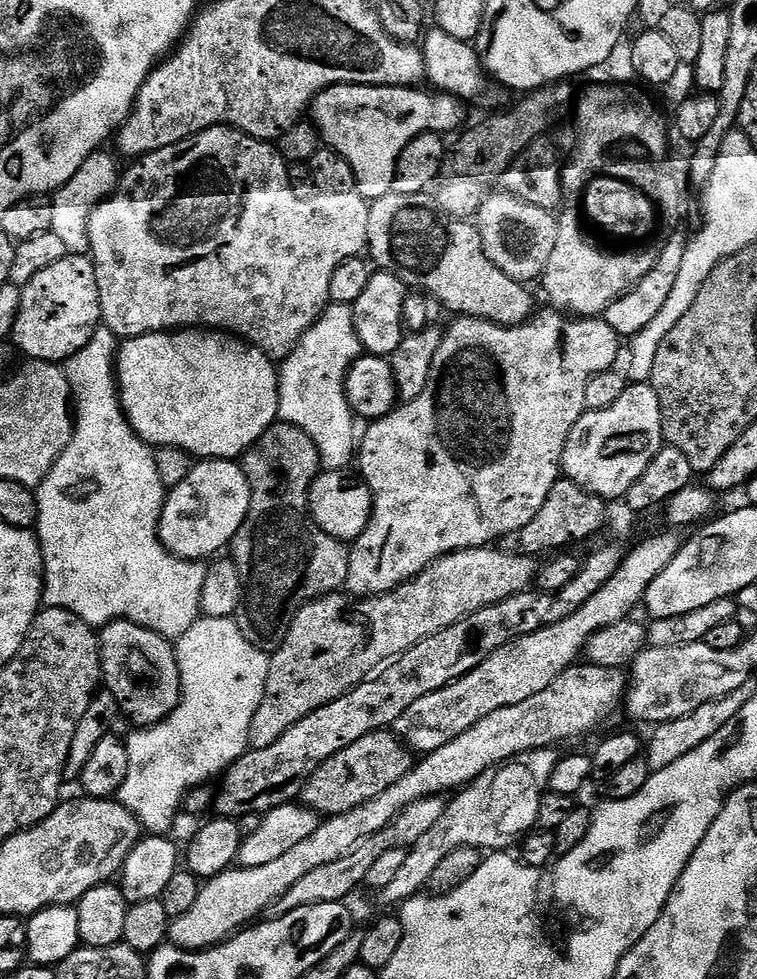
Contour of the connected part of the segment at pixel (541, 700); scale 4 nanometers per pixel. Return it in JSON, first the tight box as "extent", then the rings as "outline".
{"extent":[167,662,626,952],"outline":[[[580,662],[567,668],[561,676],[554,678],[554,682],[550,682],[550,686],[546,686],[546,690],[542,690],[542,694],[534,694],[534,698],[526,698],[526,702],[518,702],[518,706],[506,706],[502,710],[494,710],[494,714],[486,714],[486,718],[474,722],[470,730],[458,734],[458,738],[446,742],[446,746],[417,759],[412,769],[398,782],[394,782],[390,790],[382,790],[378,798],[370,798],[370,802],[362,802],[362,806],[354,806],[354,810],[346,810],[346,814],[327,817],[318,826],[318,830],[310,834],[310,838],[298,842],[298,846],[293,846],[286,854],[282,854],[282,858],[270,862],[270,866],[254,866],[253,868],[233,866],[228,871],[203,881],[199,885],[200,893],[193,898],[192,905],[177,920],[175,917],[169,923],[167,943],[184,952],[202,952],[206,948],[215,948],[217,944],[223,944],[229,936],[251,925],[257,918],[263,917],[265,915],[263,912],[267,908],[269,911],[278,903],[282,894],[286,894],[286,890],[294,886],[294,882],[298,882],[313,870],[318,870],[318,866],[327,866],[329,862],[336,862],[338,858],[344,858],[346,854],[350,854],[350,850],[354,850],[362,841],[370,838],[370,834],[378,834],[378,830],[382,830],[394,818],[398,818],[398,814],[402,814],[406,806],[422,798],[444,796],[455,790],[467,788],[486,770],[490,770],[496,764],[504,764],[518,754],[529,752],[531,748],[560,746],[563,740],[576,740],[579,736],[594,731],[619,704],[621,707],[625,696],[626,676],[621,669],[603,668],[587,662]]]}

